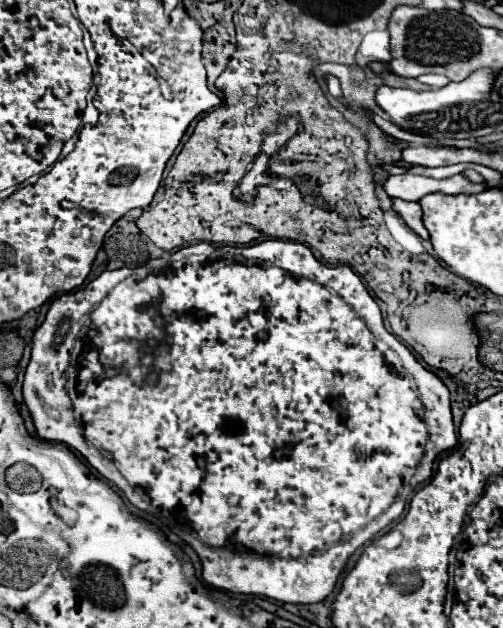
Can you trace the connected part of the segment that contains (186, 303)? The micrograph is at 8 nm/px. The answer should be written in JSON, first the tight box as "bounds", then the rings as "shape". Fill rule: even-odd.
{"bounds":[22,240,458,604],"shape":[[[266,240],[266,242],[260,242],[260,244],[252,244],[252,246],[212,246],[212,244],[200,242],[200,244],[192,244],[188,248],[182,248],[182,250],[206,250],[206,252],[198,254],[198,256],[184,256],[180,260],[160,258],[160,260],[150,260],[150,262],[146,262],[144,266],[138,266],[138,268],[120,268],[120,270],[112,270],[112,272],[102,272],[96,280],[78,288],[76,292],[62,294],[62,296],[54,298],[50,308],[48,308],[48,314],[46,314],[44,322],[34,332],[32,358],[30,358],[30,364],[26,368],[26,378],[24,378],[24,386],[22,386],[24,402],[30,408],[30,414],[32,414],[32,420],[34,420],[34,426],[36,426],[36,432],[38,432],[40,438],[52,440],[52,442],[64,442],[66,446],[78,450],[88,460],[88,464],[94,466],[106,480],[116,484],[136,508],[160,518],[166,526],[172,528],[172,532],[178,532],[178,536],[184,542],[188,542],[196,550],[196,554],[200,556],[202,576],[208,584],[212,584],[214,588],[220,588],[220,590],[234,592],[234,594],[248,594],[248,592],[256,590],[258,594],[280,600],[280,602],[294,602],[294,604],[322,602],[334,590],[336,580],[338,580],[340,572],[346,566],[346,558],[360,544],[374,539],[392,520],[400,517],[409,496],[416,488],[416,484],[420,484],[420,482],[424,482],[424,480],[433,476],[433,465],[438,456],[445,453],[446,450],[453,450],[457,446],[458,436],[456,430],[454,430],[452,412],[450,412],[450,392],[434,372],[430,372],[422,364],[418,364],[418,360],[410,354],[410,350],[404,346],[400,339],[384,328],[384,319],[380,314],[378,304],[368,294],[368,290],[364,288],[364,284],[352,272],[350,266],[346,266],[346,264],[326,266],[320,260],[314,258],[312,250],[306,244],[292,242],[292,240]],[[270,556],[300,558],[300,560],[272,560]]]}

